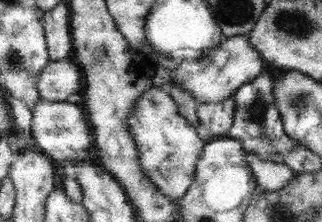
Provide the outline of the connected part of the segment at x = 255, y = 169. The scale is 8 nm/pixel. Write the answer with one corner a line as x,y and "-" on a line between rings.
246,151
246,163
248,163
248,166
250,166
250,170
252,170
252,174
254,174
254,178
256,178
258,190
261,189
264,191
280,191
282,187
288,187
288,183
292,183
292,179
296,179
296,175
302,175
296,174
296,171
290,170
288,166
276,164
270,161
264,161
258,155
254,156
252,152
248,151

